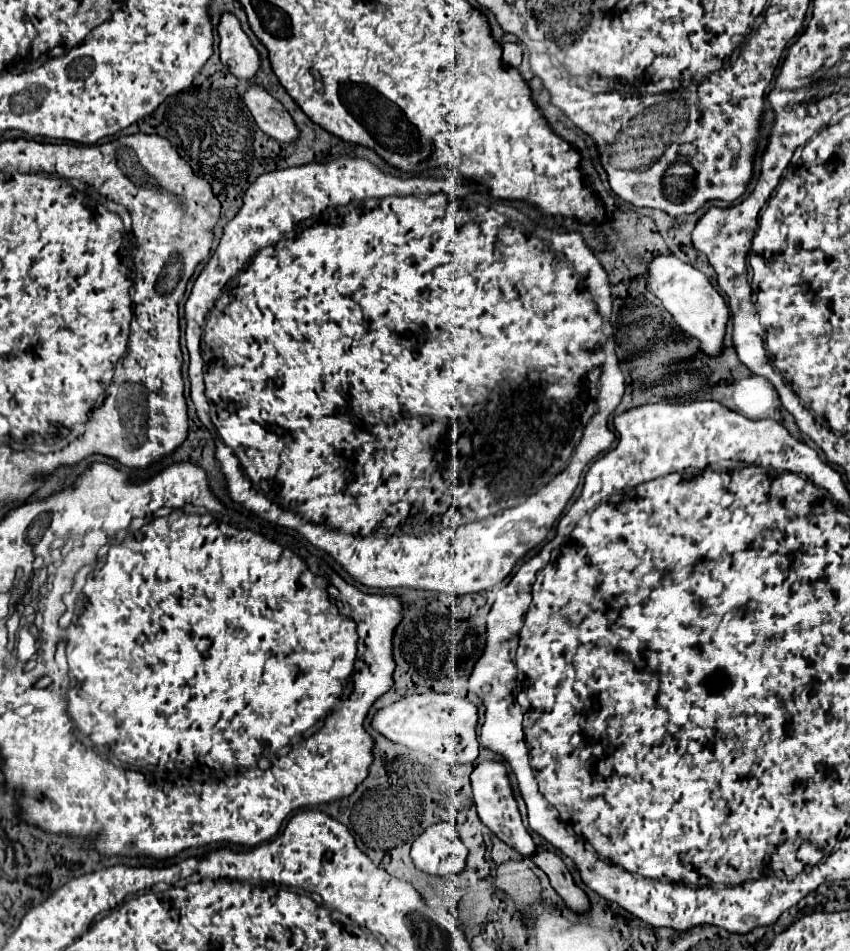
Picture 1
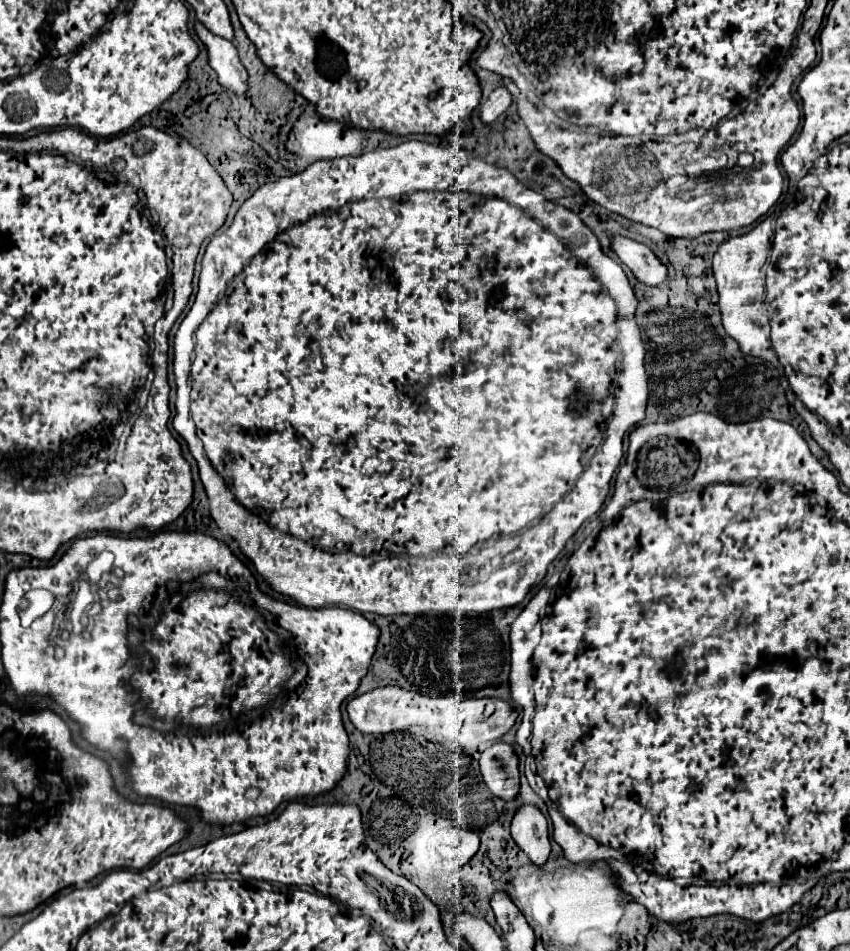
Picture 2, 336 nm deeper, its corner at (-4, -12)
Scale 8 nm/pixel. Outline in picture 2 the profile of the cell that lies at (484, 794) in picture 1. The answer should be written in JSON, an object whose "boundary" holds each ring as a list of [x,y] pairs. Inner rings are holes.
{"boundary":[[[495,742],[481,754],[481,776],[487,788],[503,798],[513,800],[519,792],[519,758],[511,744]]]}

